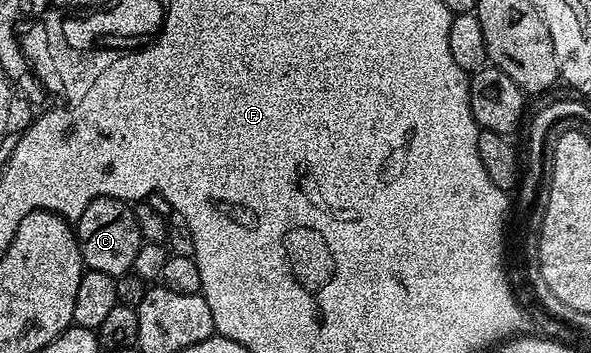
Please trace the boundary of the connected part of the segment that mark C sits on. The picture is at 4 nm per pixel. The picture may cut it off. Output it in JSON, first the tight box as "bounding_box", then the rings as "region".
{"bounding_box":[75,195,143,277],"region":[[[104,195],[91,201],[91,205],[83,209],[83,217],[76,219],[75,230],[81,261],[88,270],[114,277],[128,276],[132,272],[135,253],[139,253],[143,240],[133,207],[126,200]]]}

